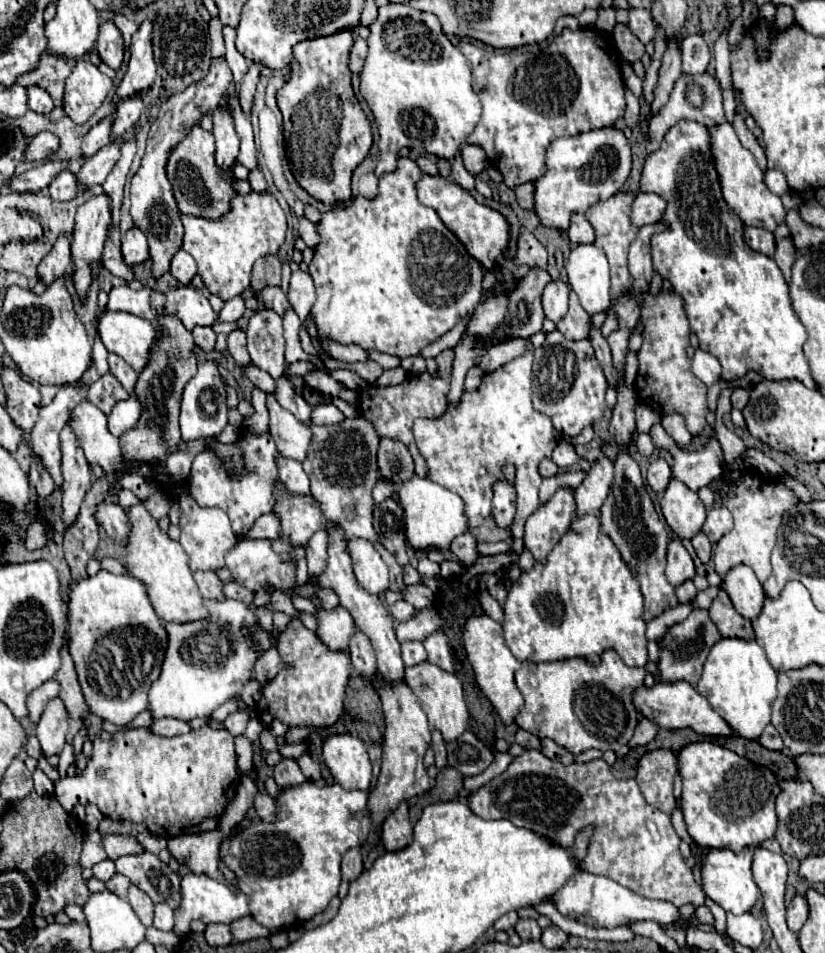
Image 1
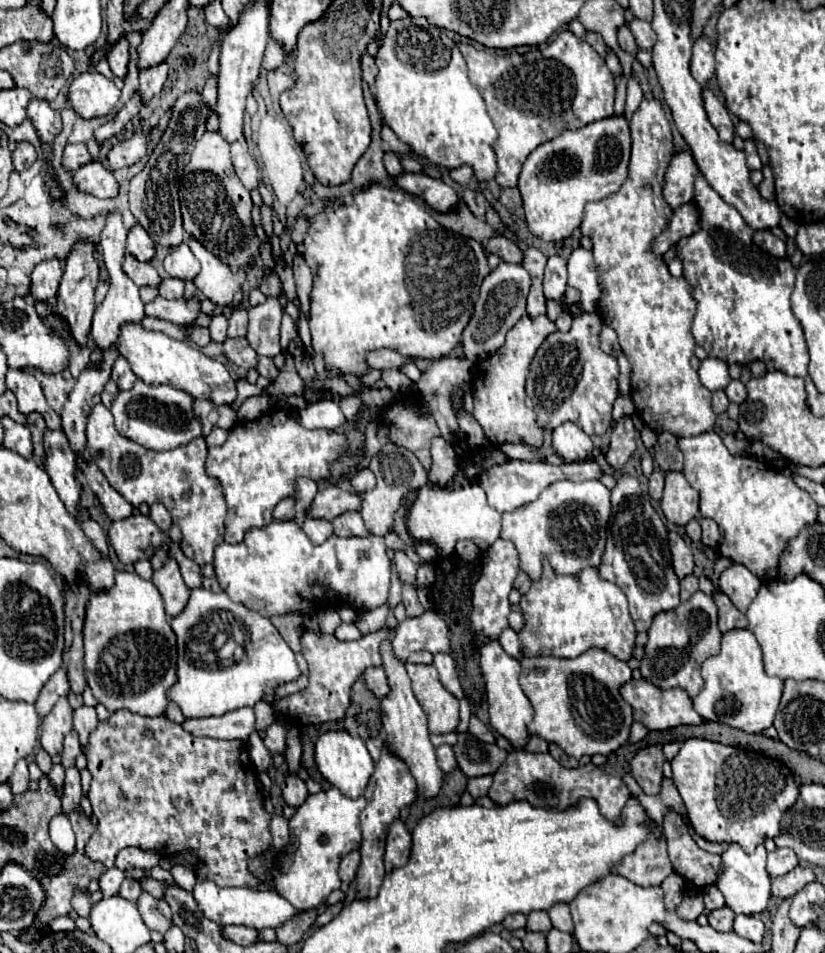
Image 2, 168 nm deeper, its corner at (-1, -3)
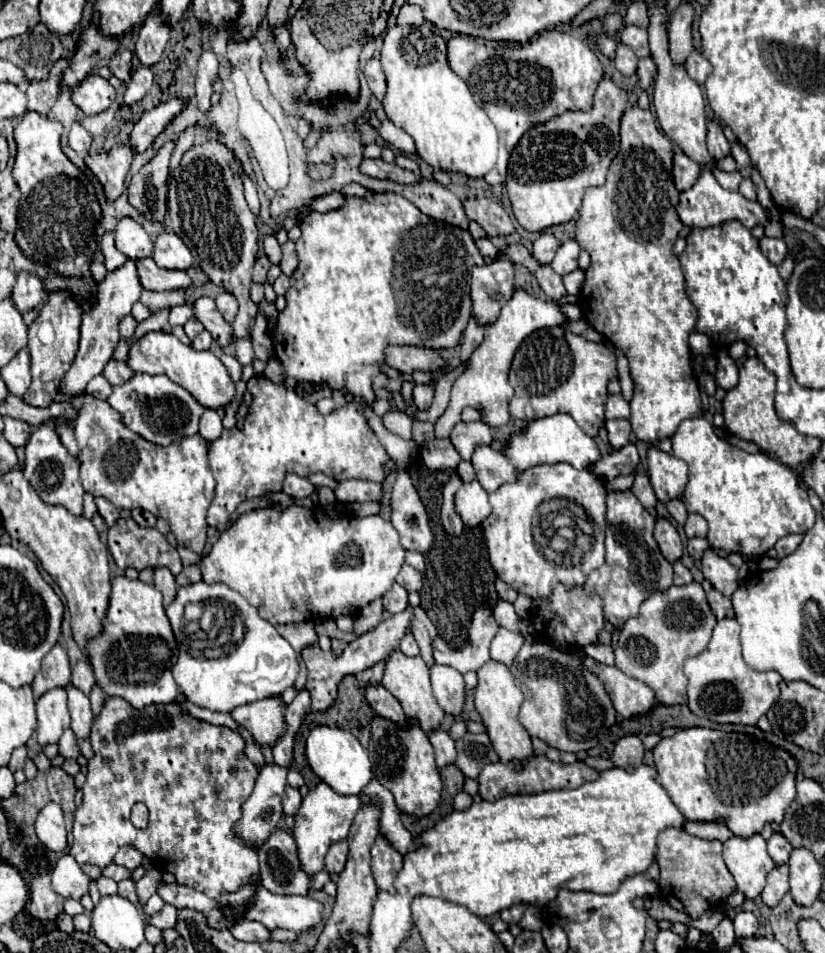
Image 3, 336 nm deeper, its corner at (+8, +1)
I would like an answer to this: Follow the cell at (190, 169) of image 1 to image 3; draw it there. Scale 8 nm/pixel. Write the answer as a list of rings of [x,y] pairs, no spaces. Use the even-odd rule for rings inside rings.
[[[218,140],[192,146],[172,172],[168,182],[168,216],[172,230],[184,240],[188,250],[194,252],[204,274],[216,284],[224,286],[238,298],[240,310],[232,324],[236,338],[252,334],[258,306],[250,300],[252,266],[258,252],[256,216],[244,200],[242,180],[238,176],[238,162],[228,148]]]

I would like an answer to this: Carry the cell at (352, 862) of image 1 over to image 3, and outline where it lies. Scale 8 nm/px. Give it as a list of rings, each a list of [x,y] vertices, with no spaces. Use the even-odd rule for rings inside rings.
[[[346,840],[332,844],[328,854],[326,854],[326,870],[330,874],[340,874],[344,870],[344,866],[346,866],[346,858],[348,858],[348,844],[346,844]]]

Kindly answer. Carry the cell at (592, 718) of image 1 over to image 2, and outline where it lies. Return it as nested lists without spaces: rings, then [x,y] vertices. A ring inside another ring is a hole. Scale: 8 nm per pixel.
[[[591,648],[577,658],[537,656],[521,660],[521,688],[535,708],[535,718],[529,724],[529,734],[557,744],[573,758],[583,754],[611,754],[629,740],[633,722],[631,706],[621,698],[619,688],[629,682],[631,668],[605,650]],[[571,676],[571,704],[569,704]]]

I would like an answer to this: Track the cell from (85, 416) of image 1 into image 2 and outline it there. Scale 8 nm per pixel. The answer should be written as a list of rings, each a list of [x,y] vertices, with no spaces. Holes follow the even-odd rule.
[[[103,402],[95,404],[89,414],[87,424],[87,450],[91,460],[99,466],[99,470],[107,476],[109,484],[131,504],[153,504],[161,502],[171,512],[173,520],[179,524],[183,516],[183,542],[181,550],[187,558],[195,560],[199,566],[213,562],[215,546],[223,542],[225,516],[227,506],[221,492],[221,484],[217,478],[211,478],[205,472],[207,460],[207,444],[205,438],[197,438],[189,442],[189,446],[179,446],[175,450],[155,452],[149,450],[125,436],[121,436],[113,424],[113,414]]]

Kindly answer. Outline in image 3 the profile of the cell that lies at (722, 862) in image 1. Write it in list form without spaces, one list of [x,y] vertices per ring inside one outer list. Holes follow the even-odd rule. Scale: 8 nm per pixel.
[[[754,834],[748,840],[732,836],[724,842],[724,862],[736,878],[736,890],[754,900],[766,886],[766,874],[776,866],[766,852],[766,840]]]

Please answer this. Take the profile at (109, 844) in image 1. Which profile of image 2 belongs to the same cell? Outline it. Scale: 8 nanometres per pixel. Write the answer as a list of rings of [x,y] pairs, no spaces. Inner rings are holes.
[[[125,848],[117,854],[117,860],[115,860],[115,866],[123,872],[131,870],[131,868],[139,868],[139,870],[151,870],[153,866],[159,864],[159,854],[153,854],[153,852],[145,852],[141,848]]]

